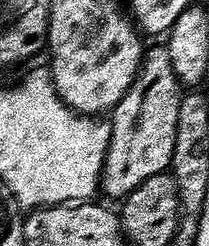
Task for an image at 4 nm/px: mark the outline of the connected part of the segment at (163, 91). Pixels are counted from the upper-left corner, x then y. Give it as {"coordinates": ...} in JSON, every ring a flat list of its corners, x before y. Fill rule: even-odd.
{"coordinates":[[167,44,145,48,140,70,126,95,110,110,112,134,100,172,99,188,108,197,123,199,150,175,165,172,172,164,174,135,178,131,180,80,174,73]]}

